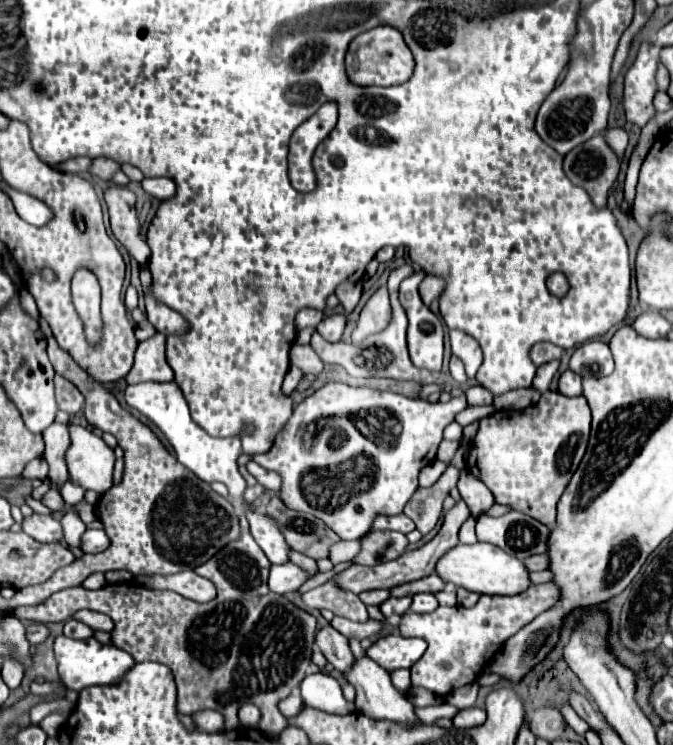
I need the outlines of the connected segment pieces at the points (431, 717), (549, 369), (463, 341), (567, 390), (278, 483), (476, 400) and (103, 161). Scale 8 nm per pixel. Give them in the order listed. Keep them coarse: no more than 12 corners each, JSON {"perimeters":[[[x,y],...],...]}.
{"perimeters":[[[448,703],[416,709],[420,721],[434,725],[452,719],[458,709]],[[560,361],[538,367],[532,387],[546,393]],[[464,331],[450,333],[452,355],[464,363],[466,373],[482,365],[478,341]],[[574,371],[560,377],[560,393],[566,397],[582,395],[582,377]],[[256,461],[248,471],[266,489],[280,493],[282,479],[278,473],[264,469]],[[480,385],[466,391],[468,405],[492,405],[492,393]],[[106,157],[94,159],[90,173],[110,181],[120,165]]]}

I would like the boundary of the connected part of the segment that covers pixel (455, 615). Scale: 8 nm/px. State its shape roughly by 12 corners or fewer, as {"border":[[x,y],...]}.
{"border":[[550,581],[470,609],[406,611],[428,651],[412,685],[444,697],[474,683],[518,629],[558,605]]}

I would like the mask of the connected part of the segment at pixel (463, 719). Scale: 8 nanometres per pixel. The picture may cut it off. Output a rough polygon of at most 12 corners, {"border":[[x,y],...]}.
{"border":[[462,709],[452,721],[458,729],[472,729],[486,721],[486,711]]}

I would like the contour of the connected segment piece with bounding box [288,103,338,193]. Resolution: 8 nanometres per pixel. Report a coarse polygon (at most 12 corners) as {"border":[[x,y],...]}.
{"border":[[324,103],[290,139],[290,181],[300,193],[316,189],[312,157],[338,119]]}

